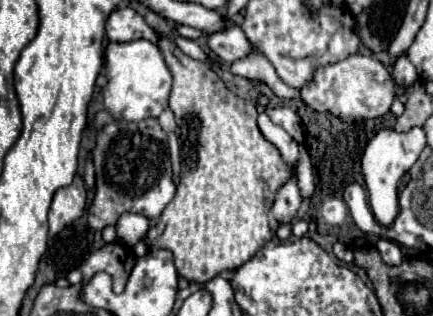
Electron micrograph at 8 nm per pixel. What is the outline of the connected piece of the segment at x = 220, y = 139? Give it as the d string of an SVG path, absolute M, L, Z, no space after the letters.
M161 34L161 36L159 36L159 50L161 50L161 54L163 54L163 58L165 58L165 62L167 62L169 70L171 70L171 74L173 74L173 90L171 90L171 96L169 96L169 108L173 110L175 120L177 120L177 128L179 128L179 130L177 130L177 136L179 136L179 144L181 144L181 172L179 172L177 194L175 194L175 198L167 204L167 208L163 210L163 214L159 216L159 222L163 222L165 228L163 228L163 232L157 236L157 246L159 246L159 248L167 248L167 250L173 252L173 256L175 256L175 268L177 268L177 272L179 272L183 278L187 278L187 280L191 280L191 282L205 284L207 280L215 278L217 274L235 270L237 266L241 266L243 262L247 262L259 248L263 248L265 242L269 242L269 240L273 238L273 234L271 234L271 230L269 230L269 208L271 208L271 204L273 204L273 200L275 200L277 190L295 174L295 170L281 158L281 152L279 152L271 142L267 142L267 140L263 138L263 134L261 134L259 128L257 128L257 114L255 114L255 110L251 112L251 110L247 108L247 102L245 102L241 96L237 96L233 90L229 90L229 86L227 86L205 62L199 62L199 60L193 60L193 58L185 56L185 54L181 52L181 48L179 48L179 46L171 40L171 36L167 36L167 34Z

